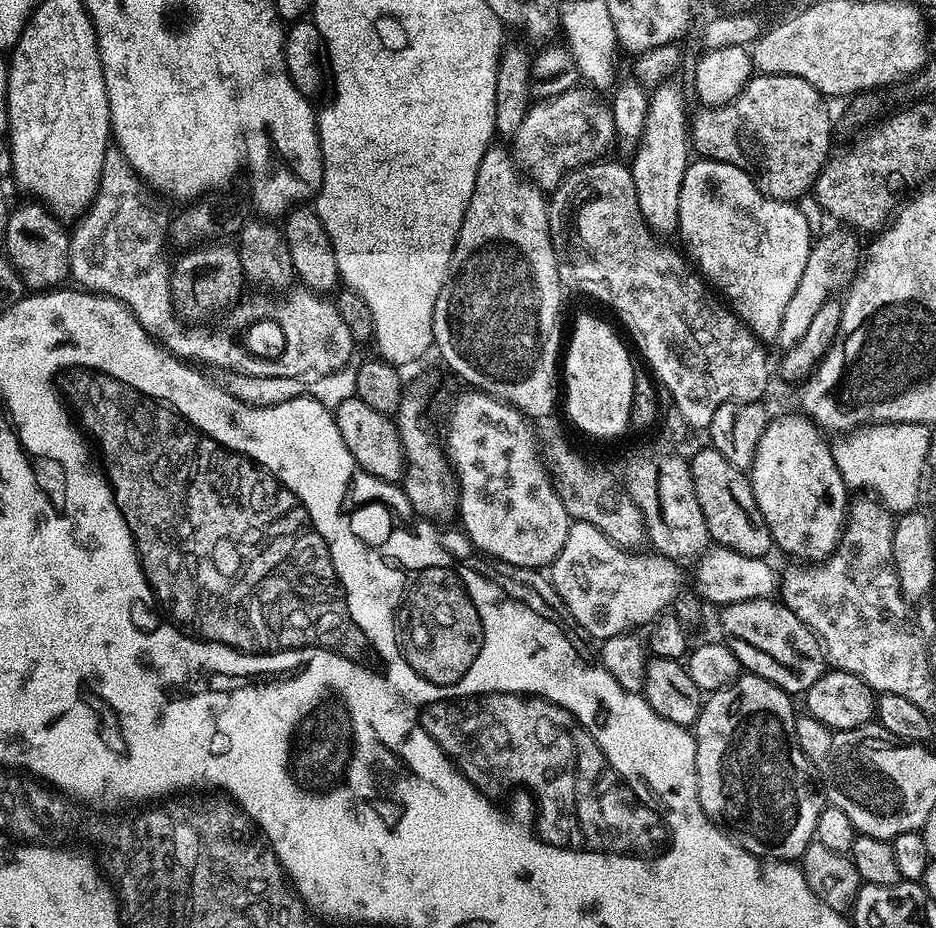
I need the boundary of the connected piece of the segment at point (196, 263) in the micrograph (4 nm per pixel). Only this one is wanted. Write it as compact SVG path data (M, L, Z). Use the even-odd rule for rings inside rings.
M209 242L193 247L180 261L175 261L171 267L172 300L181 315L188 318L204 318L209 314L226 307L236 299L244 284L246 277L242 270L240 253L228 242Z

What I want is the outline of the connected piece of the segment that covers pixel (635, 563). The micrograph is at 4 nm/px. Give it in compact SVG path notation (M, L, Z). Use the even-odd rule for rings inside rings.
M581 520L569 523L568 533L566 534L566 546L562 546L562 550L558 554L558 558L552 561L550 565L550 579L556 588L556 593L562 598L562 602L568 608L568 615L572 617L575 627L577 629L585 628L590 635L596 639L596 642L603 642L609 640L614 634L622 634L623 632L631 632L639 629L639 624L651 625L653 621L657 619L667 608L664 608L673 603L676 597L680 595L682 591L682 585L680 585L680 568L679 563L670 561L665 556L659 554L651 554L652 556L640 556L644 554L637 554L635 551L627 548L619 548L614 541L610 538L606 538L606 534L602 534L602 530L598 530L592 524L587 524Z

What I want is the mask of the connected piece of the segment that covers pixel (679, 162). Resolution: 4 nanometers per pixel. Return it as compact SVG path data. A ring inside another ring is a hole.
M665 82L651 89L646 122L635 145L636 157L630 160L638 206L657 234L675 233L680 227L678 198L682 194L682 178L690 163L690 111L684 105L683 90L674 83Z

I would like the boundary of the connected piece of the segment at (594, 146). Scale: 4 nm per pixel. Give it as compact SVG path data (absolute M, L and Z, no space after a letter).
M577 86L575 88L571 88L570 90L566 90L565 92L563 92L562 94L558 94L557 96L549 96L547 98L537 99L535 103L533 103L532 107L528 109L526 118L524 119L524 121L522 121L522 126L518 126L518 130L516 131L514 137L514 143L516 143L516 148L514 147L514 155L517 164L520 165L521 169L523 169L523 171L527 173L527 175L531 177L531 179L535 181L535 183L539 185L541 189L555 190L559 188L560 183L562 183L563 180L569 179L571 173L587 165L603 161L605 157L607 157L604 155L606 155L607 152L611 150L612 143L617 143L618 137L616 135L616 126L614 122L614 114L612 113L612 105L607 99L605 99L605 97L603 100L603 98L600 96L603 95L601 95L601 93L597 91L597 89L591 86Z

